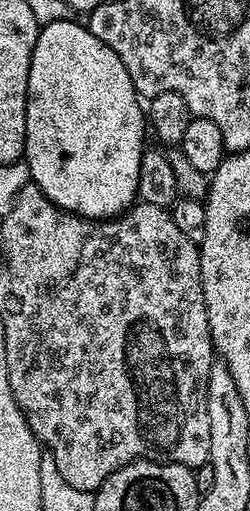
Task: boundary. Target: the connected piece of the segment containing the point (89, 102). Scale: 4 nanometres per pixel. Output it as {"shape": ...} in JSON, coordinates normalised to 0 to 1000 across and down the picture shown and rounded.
{"shape":[[[300,37],[272,41],[200,43],[164,53],[136,106],[120,114],[120,153],[112,155],[112,205],[104,207],[104,286],[96,313],[124,344],[124,358],[148,360],[252,415],[292,415],[300,423],[340,423],[348,431],[444,431],[512,413],[548,389],[552,341],[560,319],[584,295],[576,282],[576,250],[584,258],[584,219],[568,209],[564,190],[544,184],[536,160],[520,160],[520,145],[504,129],[488,129],[488,114],[456,106],[456,98],[424,82],[376,74],[376,67],[332,45],[312,47]]]}

